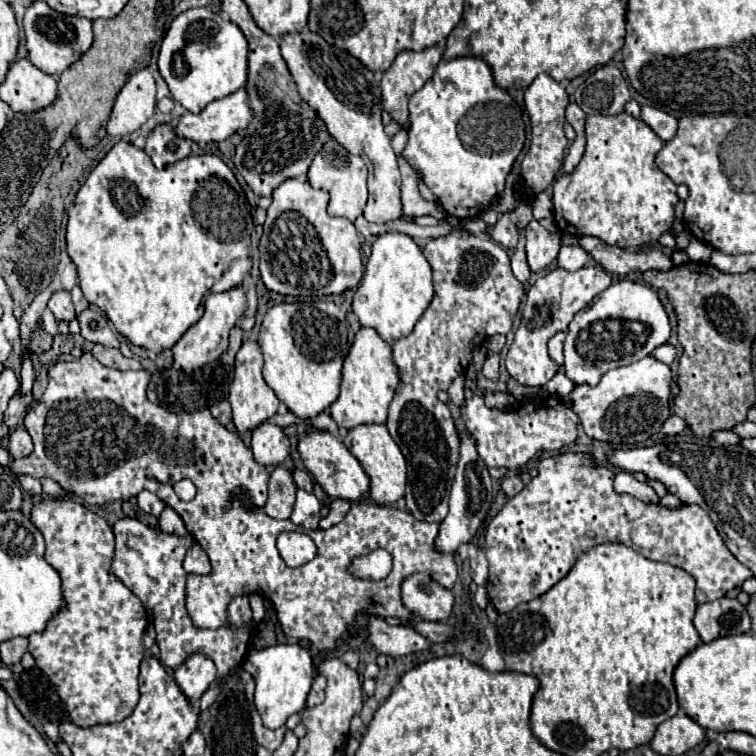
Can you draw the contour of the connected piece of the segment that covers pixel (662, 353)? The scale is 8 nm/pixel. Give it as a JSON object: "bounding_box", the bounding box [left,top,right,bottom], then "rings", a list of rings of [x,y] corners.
{"bounding_box":[649,344,675,364],"rings":[[[661,344],[649,356],[655,358],[655,360],[659,360],[659,362],[663,362],[663,364],[671,364],[675,360],[675,348],[671,344]]]}

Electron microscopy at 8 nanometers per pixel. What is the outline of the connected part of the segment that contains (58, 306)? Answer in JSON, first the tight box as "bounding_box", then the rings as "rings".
{"bounding_box":[49,290,73,322],"rings":[[[67,290],[53,292],[53,296],[49,298],[49,308],[57,320],[67,320],[67,322],[73,320],[73,302]]]}

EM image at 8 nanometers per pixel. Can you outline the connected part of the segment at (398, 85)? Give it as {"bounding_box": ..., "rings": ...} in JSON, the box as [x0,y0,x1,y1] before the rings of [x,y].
{"bounding_box":[381,46,443,128],"rings":[[[439,46],[425,48],[421,52],[401,52],[395,58],[395,62],[391,64],[391,68],[383,74],[383,78],[381,78],[381,104],[401,128],[405,128],[407,120],[409,120],[409,110],[407,110],[409,98],[413,96],[413,92],[417,92],[433,76],[441,56],[443,56],[443,50]]]}

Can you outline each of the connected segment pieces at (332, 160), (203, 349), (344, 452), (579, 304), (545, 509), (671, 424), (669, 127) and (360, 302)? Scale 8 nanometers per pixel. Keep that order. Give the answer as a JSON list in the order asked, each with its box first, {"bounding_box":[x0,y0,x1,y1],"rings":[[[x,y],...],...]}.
[{"bounding_box":[307,140,367,220],"rings":[[[329,140],[325,148],[315,156],[307,180],[313,188],[321,188],[329,192],[329,216],[345,216],[349,220],[355,220],[367,202],[367,166],[363,158],[349,154],[339,142]]]},{"bounding_box":[173,286,247,372],"rings":[[[235,286],[227,292],[221,292],[221,294],[211,294],[209,298],[205,298],[205,314],[201,316],[201,320],[191,326],[183,338],[173,346],[173,362],[175,362],[175,368],[179,370],[185,370],[185,372],[191,372],[195,368],[201,368],[213,360],[217,360],[217,356],[221,356],[227,348],[227,336],[229,336],[229,330],[235,326],[237,318],[241,318],[247,310],[247,296],[245,296],[245,290],[243,286]]]},{"bounding_box":[297,430,369,502],"rings":[[[311,430],[299,438],[297,452],[299,452],[305,468],[311,472],[311,476],[321,484],[325,494],[329,494],[331,498],[343,498],[349,502],[357,502],[367,494],[367,488],[369,488],[367,474],[363,472],[359,460],[333,434],[329,434],[325,430],[315,430],[315,432]]]},{"bounding_box":[505,266,611,386],"rings":[[[585,266],[585,268],[579,268],[577,272],[555,268],[553,272],[537,278],[537,282],[527,292],[527,304],[523,310],[521,324],[515,330],[511,346],[507,348],[507,356],[505,356],[507,372],[513,374],[513,378],[517,378],[519,384],[525,384],[525,386],[547,384],[559,370],[555,362],[543,362],[543,358],[547,358],[549,338],[559,330],[567,330],[567,324],[571,322],[573,314],[585,308],[589,300],[593,300],[593,296],[609,288],[609,284],[611,284],[611,274],[607,274],[599,266]]]},{"bounding_box":[485,452,751,612],"rings":[[[585,452],[547,456],[539,462],[537,470],[539,474],[517,496],[507,498],[507,504],[489,522],[485,532],[485,540],[487,540],[485,554],[489,560],[487,594],[491,604],[497,608],[497,612],[511,612],[517,604],[539,598],[551,586],[555,586],[563,576],[567,576],[567,572],[573,568],[573,564],[581,554],[603,542],[621,542],[649,560],[669,562],[673,566],[687,570],[697,582],[697,590],[695,590],[697,604],[717,600],[725,596],[727,590],[739,588],[747,578],[751,578],[749,568],[745,568],[729,552],[721,534],[711,522],[709,514],[701,506],[683,504],[671,510],[661,504],[645,504],[629,494],[617,494],[613,490],[615,472],[605,466],[597,466],[591,460],[591,456]]]},{"bounding_box":[661,414,685,436],"rings":[[[671,414],[667,420],[665,420],[665,424],[661,426],[661,430],[665,432],[665,434],[669,434],[669,436],[673,436],[673,434],[679,434],[679,432],[683,432],[685,430],[685,420],[681,420],[679,416],[675,416],[675,414]]]},{"bounding_box":[641,106,679,140],"rings":[[[643,106],[641,108],[641,120],[663,140],[671,140],[675,134],[677,134],[677,128],[679,128],[679,122],[677,118],[673,118],[671,114],[655,108],[655,106]]]},{"bounding_box":[353,232,431,344],"rings":[[[401,232],[381,234],[371,246],[363,280],[353,296],[353,314],[359,318],[359,324],[375,328],[387,344],[393,344],[413,332],[413,326],[423,316],[431,300],[431,266],[413,238]]]}]

